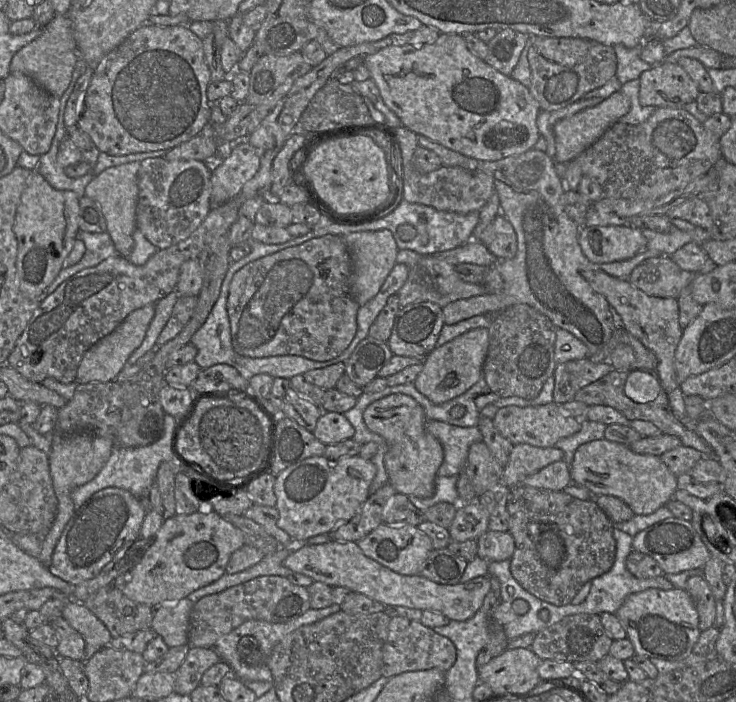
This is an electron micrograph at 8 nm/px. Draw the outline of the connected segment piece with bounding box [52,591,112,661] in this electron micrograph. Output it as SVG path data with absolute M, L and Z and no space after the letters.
M56 591L52 599L61 599L64 602L63 618L82 635L85 641L85 661L110 645L112 636L107 627L83 603L60 591Z

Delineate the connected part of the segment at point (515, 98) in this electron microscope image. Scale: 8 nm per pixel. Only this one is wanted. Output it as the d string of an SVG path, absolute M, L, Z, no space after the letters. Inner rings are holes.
M441 33L433 43L422 46L413 45L392 45L364 57L364 65L370 72L370 78L379 89L385 105L395 113L401 120L403 126L410 129L417 135L423 135L446 148L458 152L464 156L478 161L496 161L508 156L522 154L536 144L540 133L537 127L537 116L541 111L538 101L532 96L529 89L511 76L504 75L487 64L484 60L473 55L467 48L463 37L459 34Z

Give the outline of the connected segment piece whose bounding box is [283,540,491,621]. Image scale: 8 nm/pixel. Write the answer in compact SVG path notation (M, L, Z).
M330 540L323 544L305 545L291 552L283 565L293 572L309 576L331 587L346 587L378 601L386 607L432 610L443 613L449 620L465 621L481 608L491 590L489 576L479 576L465 583L444 585L420 575L402 575L367 557L356 542Z

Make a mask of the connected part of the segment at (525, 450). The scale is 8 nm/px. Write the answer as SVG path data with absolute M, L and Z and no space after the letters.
M529 444L514 445L509 461L503 468L500 483L510 489L520 485L524 479L537 473L551 463L563 460L564 453L557 447L535 447Z

